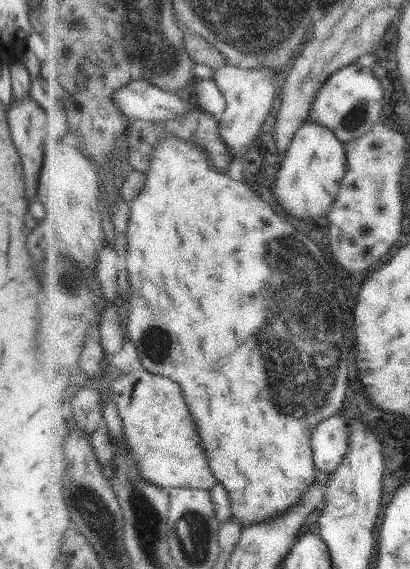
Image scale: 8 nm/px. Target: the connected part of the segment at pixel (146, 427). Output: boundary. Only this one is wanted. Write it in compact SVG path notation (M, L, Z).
M126 334L123 351L110 362L121 370L119 395L114 396L114 400L117 401L124 421L125 437L135 453L141 475L159 487L211 491L219 481L211 469L211 459L203 447L203 437L191 415L183 387L145 369L137 356L139 351L136 347Z

